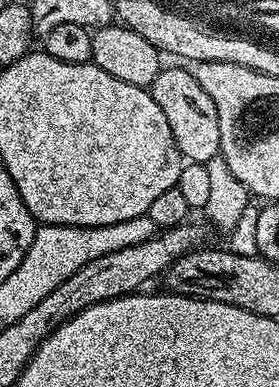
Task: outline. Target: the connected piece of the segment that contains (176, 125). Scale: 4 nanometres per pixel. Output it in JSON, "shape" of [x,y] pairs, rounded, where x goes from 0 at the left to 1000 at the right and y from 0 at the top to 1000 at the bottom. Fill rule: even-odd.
{"shape":[[[577,173],[566,202],[552,202],[538,222],[538,235],[552,264],[566,264],[566,276],[609,326],[609,346],[624,346],[624,367],[663,416],[742,424],[789,401],[781,284],[767,284],[753,243],[738,243],[738,233],[710,222],[685,183],[670,186],[659,176]]]}

